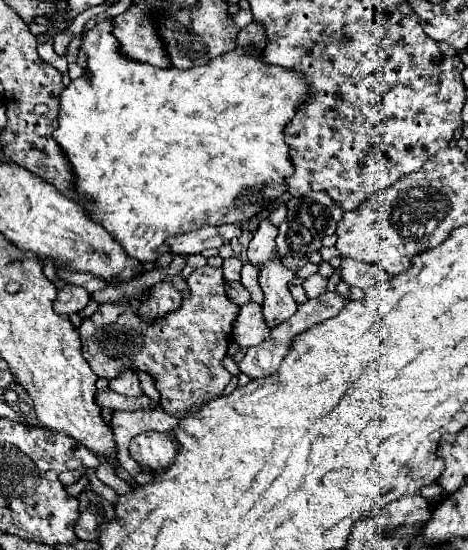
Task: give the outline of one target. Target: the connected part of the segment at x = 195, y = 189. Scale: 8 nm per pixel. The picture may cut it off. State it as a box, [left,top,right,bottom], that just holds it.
[54,17,310,263]

